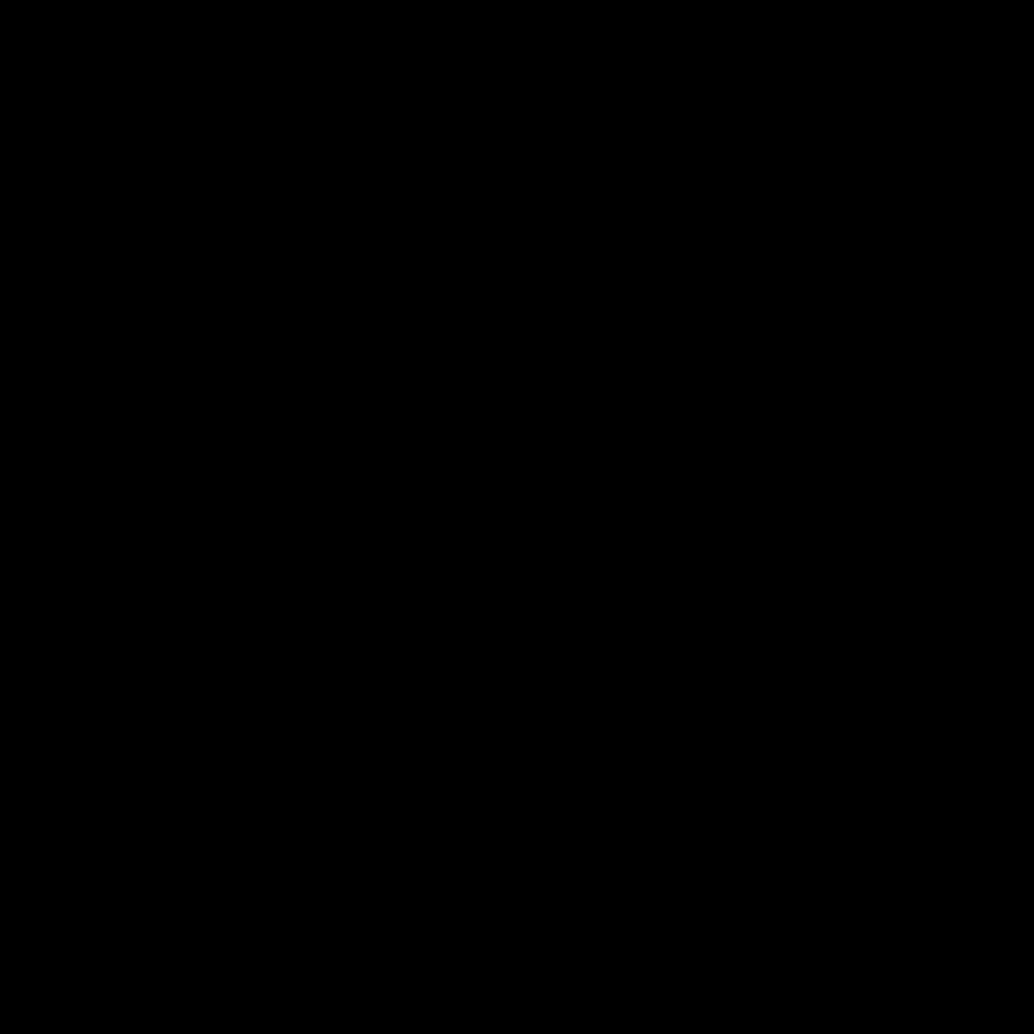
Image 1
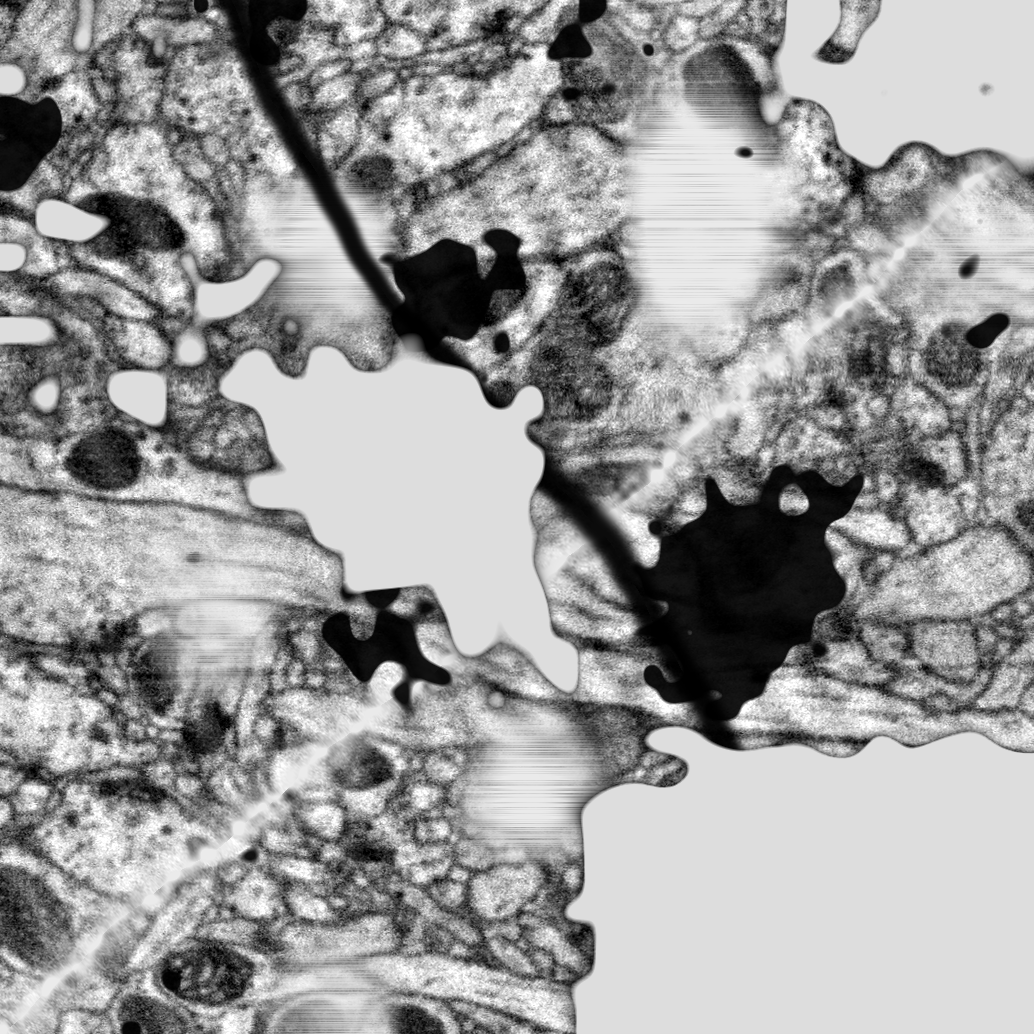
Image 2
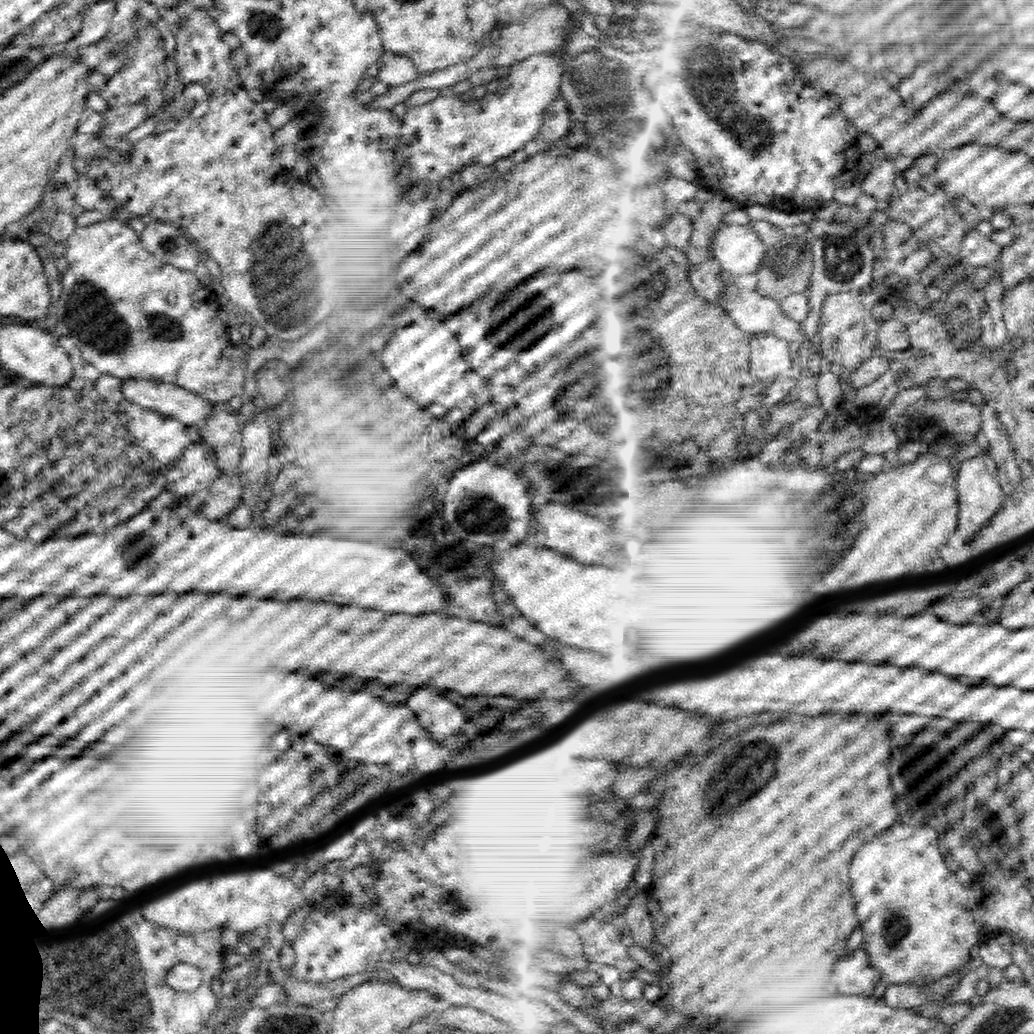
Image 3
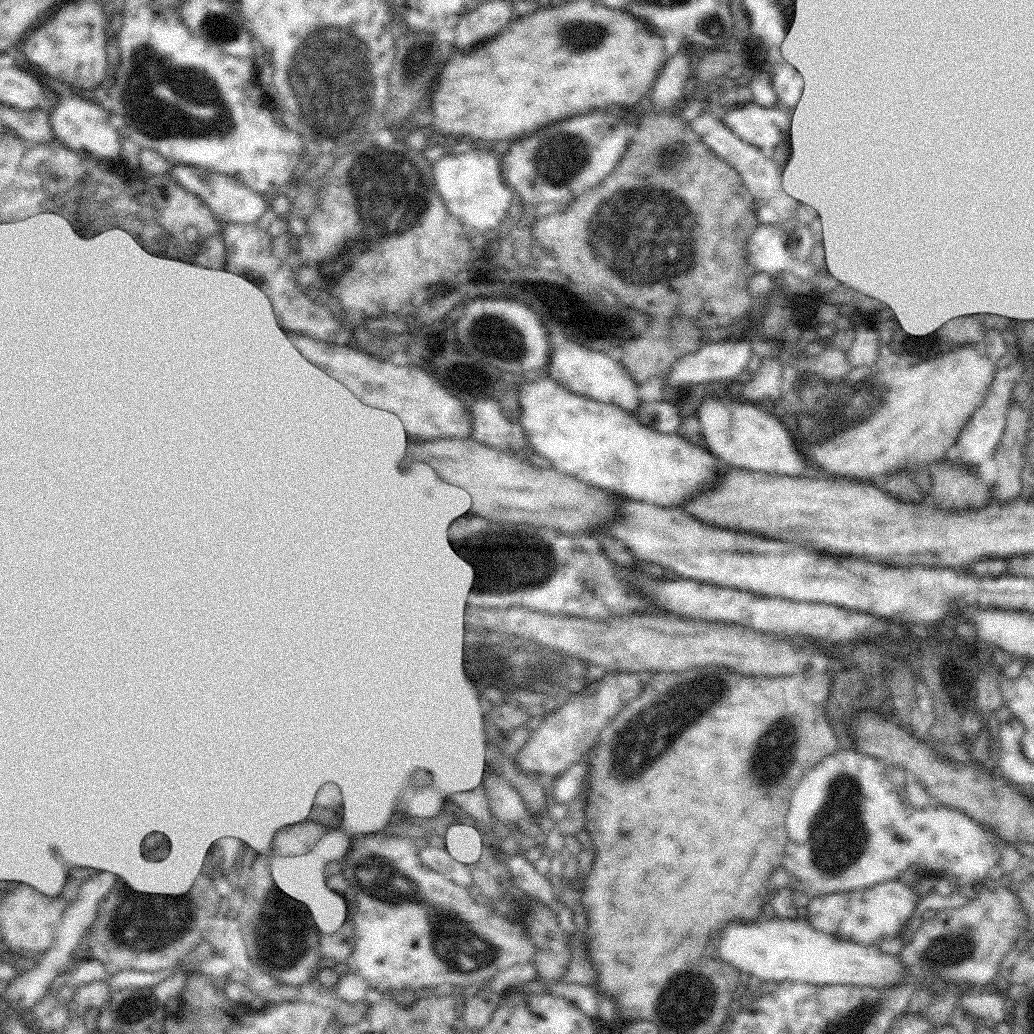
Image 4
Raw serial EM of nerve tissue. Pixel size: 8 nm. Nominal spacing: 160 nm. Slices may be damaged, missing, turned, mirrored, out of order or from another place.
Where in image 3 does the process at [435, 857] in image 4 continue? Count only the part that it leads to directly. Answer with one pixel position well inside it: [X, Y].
[471, 1019]

